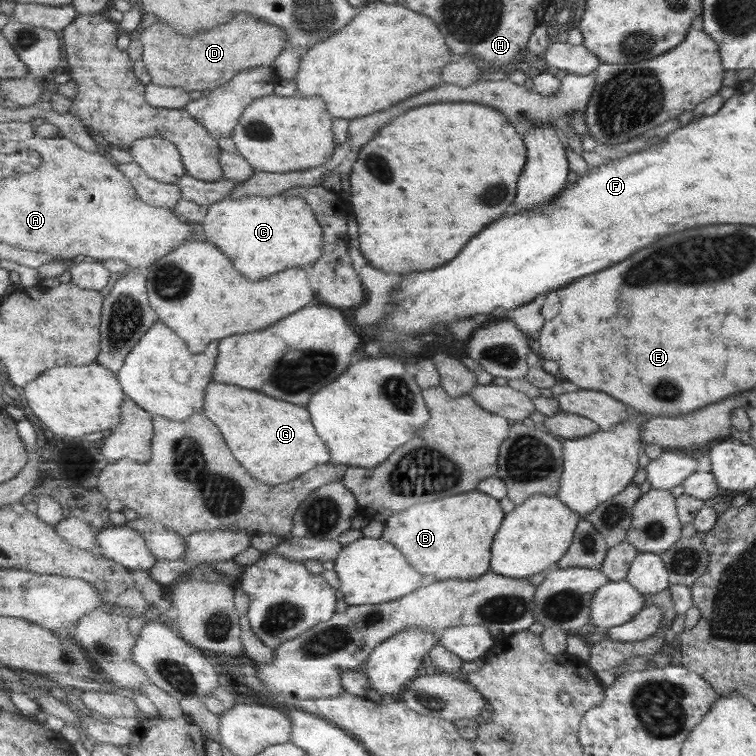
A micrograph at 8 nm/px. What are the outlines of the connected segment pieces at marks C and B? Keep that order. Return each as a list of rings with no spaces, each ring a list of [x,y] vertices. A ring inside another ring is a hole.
[[[244,196],[237,200],[226,197],[209,206],[208,215],[201,224],[206,240],[217,245],[233,264],[237,264],[237,270],[253,282],[289,268],[307,268],[324,255],[324,228],[308,201],[299,196]]]
[[[465,492],[435,502],[417,504],[385,521],[383,537],[397,544],[407,560],[427,578],[473,580],[490,571],[492,544],[505,521],[499,500],[483,492]]]

